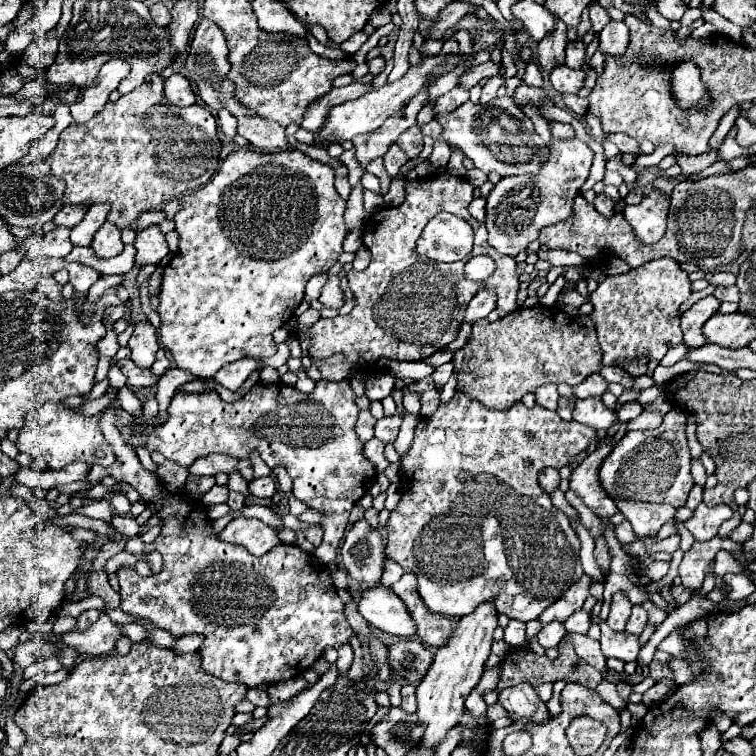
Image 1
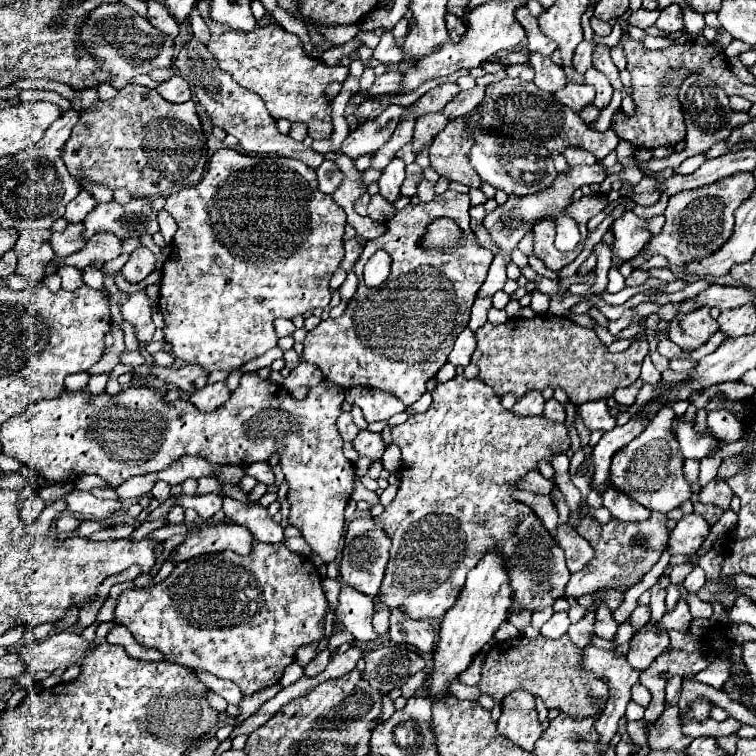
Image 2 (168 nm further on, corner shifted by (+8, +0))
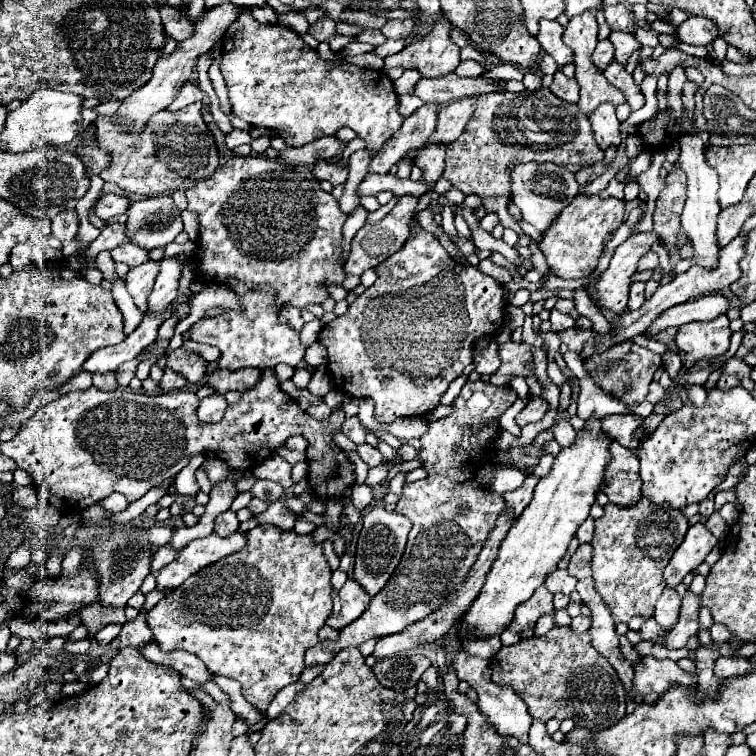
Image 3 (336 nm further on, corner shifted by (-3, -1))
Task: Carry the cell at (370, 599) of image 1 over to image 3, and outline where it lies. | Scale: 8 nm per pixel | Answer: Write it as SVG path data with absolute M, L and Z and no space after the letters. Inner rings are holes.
M348 579L340 589L340 601L342 601L340 613L328 617L326 621L326 625L330 625L332 629L344 629L352 621L356 621L370 605L368 593L354 579Z

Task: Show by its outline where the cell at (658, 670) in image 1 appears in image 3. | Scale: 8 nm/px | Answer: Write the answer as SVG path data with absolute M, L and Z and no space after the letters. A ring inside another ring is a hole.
M718 657L714 663L714 675L718 679L728 679L734 675L740 675L748 669L754 669L754 665L750 665L746 659L742 657Z

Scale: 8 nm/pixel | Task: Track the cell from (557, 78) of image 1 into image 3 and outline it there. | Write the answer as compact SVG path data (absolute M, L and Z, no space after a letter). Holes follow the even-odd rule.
M600 103L590 115L588 121L594 131L596 143L606 149L610 145L620 145L620 121L616 117L616 107L610 103Z

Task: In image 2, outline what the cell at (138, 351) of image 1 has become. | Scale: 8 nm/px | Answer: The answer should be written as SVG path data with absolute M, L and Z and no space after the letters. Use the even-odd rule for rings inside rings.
M137 290L129 294L129 298L121 304L121 314L129 320L137 330L137 340L149 344L155 332L155 324L151 320L151 304L145 290Z

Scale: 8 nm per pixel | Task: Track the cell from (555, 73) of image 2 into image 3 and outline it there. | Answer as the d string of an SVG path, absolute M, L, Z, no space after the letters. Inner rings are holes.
M560 69L554 73L554 81L550 85L550 91L568 101L568 103L578 103L578 85L576 85L576 79L574 77L566 77Z

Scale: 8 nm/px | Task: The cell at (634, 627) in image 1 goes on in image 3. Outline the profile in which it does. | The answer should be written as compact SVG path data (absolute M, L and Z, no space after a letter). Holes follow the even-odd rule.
M664 589L664 593L660 595L656 607L654 607L654 621L660 623L662 627L672 627L676 623L680 611L680 597L674 589Z

